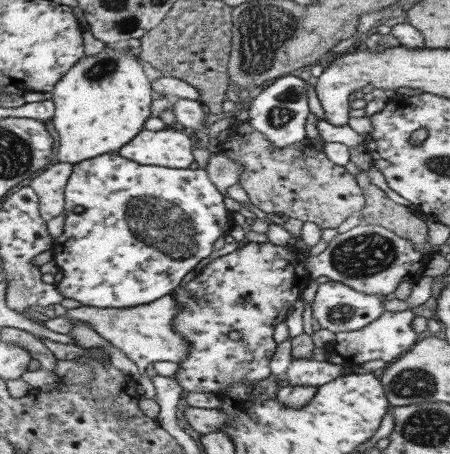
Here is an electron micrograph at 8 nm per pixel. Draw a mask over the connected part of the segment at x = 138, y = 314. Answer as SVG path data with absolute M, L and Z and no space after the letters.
M168 294L145 305L123 309L81 306L65 311L65 316L89 324L101 339L109 341L113 347L120 349L127 359L133 361L141 373L137 380L138 393L142 398L154 399L153 384L143 373L145 366L156 361L172 361L178 365L188 352L188 345L184 341L184 337L172 329L173 319L177 313L179 313L179 308L177 308L172 296Z

